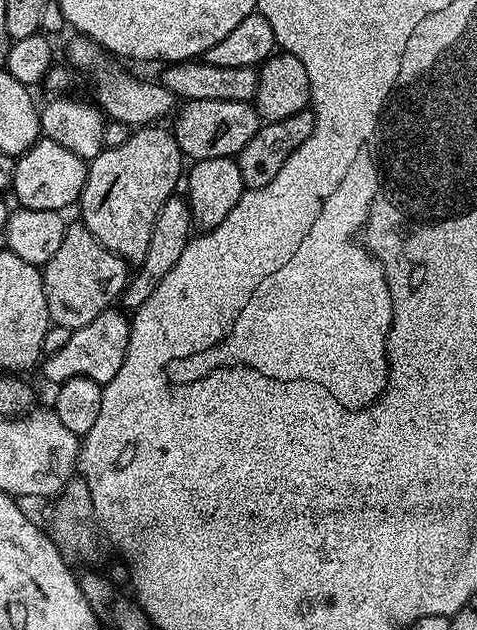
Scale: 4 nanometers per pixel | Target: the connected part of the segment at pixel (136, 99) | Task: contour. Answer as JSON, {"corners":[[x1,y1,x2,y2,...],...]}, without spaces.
{"corners":[[75,35,72,38,67,45,66,64,76,74,84,73,91,80,91,85,95,88,94,104,110,120,130,127,151,127,162,122,159,121,162,117,170,118,176,112,177,98,162,83,155,82,154,85,151,81,142,81,141,78,126,73,119,66,122,64,93,39,82,35]]}

